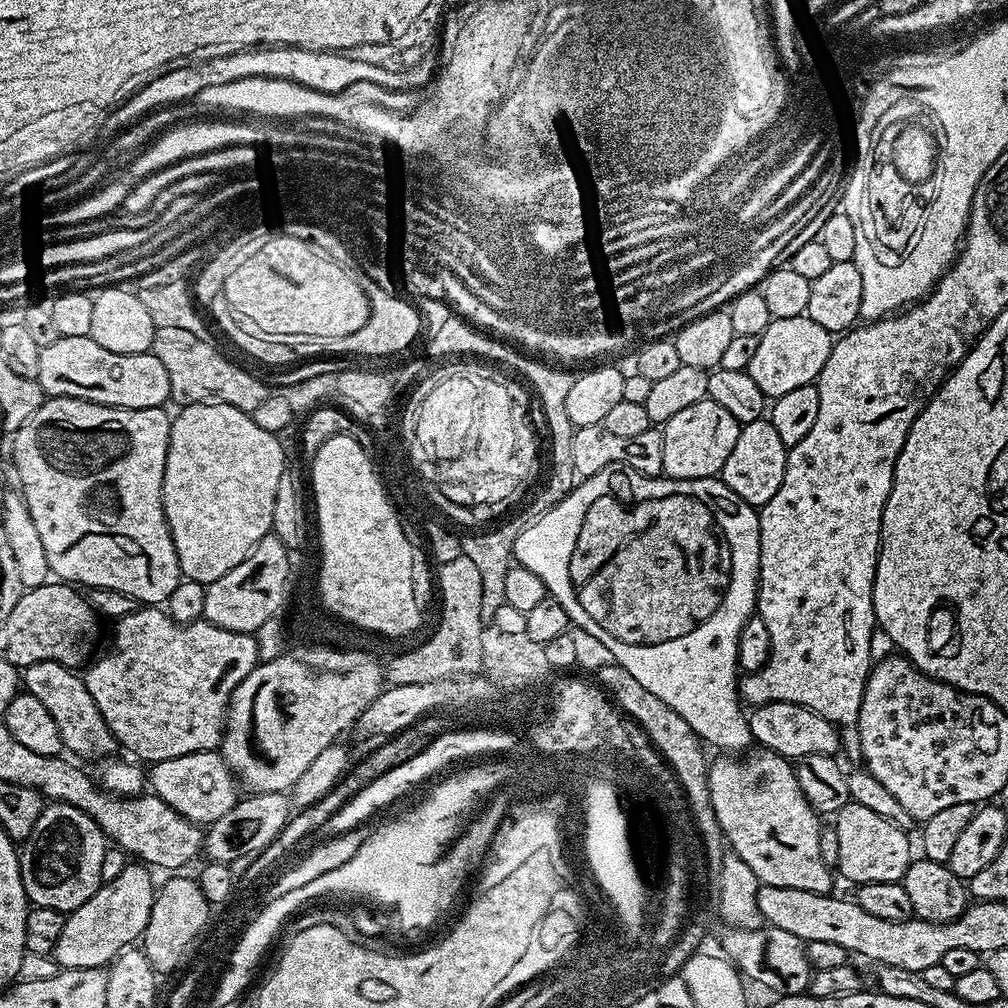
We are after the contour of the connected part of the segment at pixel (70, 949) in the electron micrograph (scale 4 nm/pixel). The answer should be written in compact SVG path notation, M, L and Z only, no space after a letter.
M125 863L122 874L118 874L118 878L114 878L114 882L101 883L100 889L89 900L82 902L82 906L78 906L78 910L65 915L62 935L58 938L58 946L54 953L54 960L60 963L61 969L104 968L111 965L112 961L125 948L135 945L143 937L154 899L154 884L152 888L151 874L153 875L143 863Z

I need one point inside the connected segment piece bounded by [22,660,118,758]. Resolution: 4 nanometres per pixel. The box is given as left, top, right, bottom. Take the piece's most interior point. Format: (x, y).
(80, 724)

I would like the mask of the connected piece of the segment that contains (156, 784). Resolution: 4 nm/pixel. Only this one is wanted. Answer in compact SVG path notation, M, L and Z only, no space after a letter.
M219 751L182 754L178 758L157 760L151 765L146 780L151 791L182 818L207 826L234 807L238 799L238 781Z

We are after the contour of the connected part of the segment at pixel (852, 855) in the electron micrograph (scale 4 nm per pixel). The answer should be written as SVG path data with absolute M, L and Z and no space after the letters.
M851 802L834 813L834 826L838 830L838 872L852 886L903 881L914 859L909 833L905 829L894 826L894 822L882 818L882 814L874 814L874 810L866 810L866 806Z

